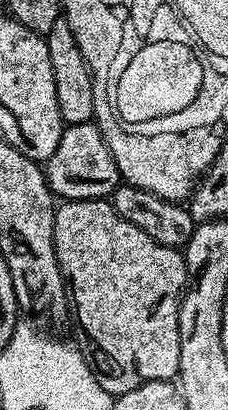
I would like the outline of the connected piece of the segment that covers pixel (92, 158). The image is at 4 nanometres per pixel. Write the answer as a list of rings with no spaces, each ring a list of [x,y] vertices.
[[[96,123],[71,124],[61,129],[59,146],[44,165],[43,171],[54,197],[67,200],[100,200],[108,197],[122,183],[115,158]]]

